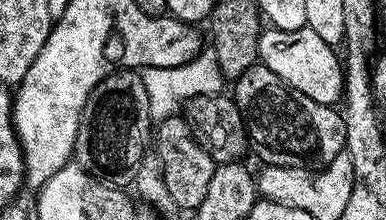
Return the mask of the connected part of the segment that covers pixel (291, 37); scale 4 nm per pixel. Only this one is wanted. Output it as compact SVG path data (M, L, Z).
M305 25L292 30L267 28L259 36L259 62L269 68L290 90L317 100L317 104L335 106L345 94L345 74L336 47L323 42L316 32Z

